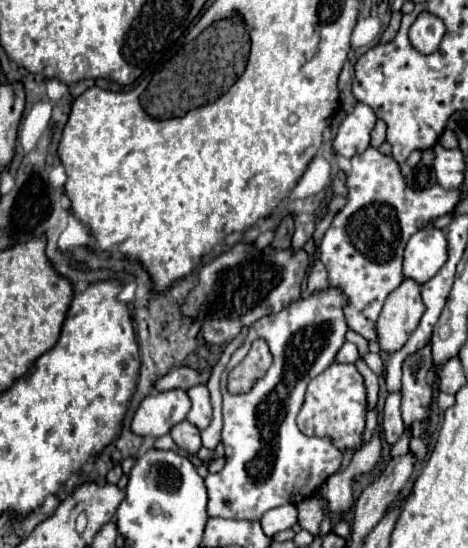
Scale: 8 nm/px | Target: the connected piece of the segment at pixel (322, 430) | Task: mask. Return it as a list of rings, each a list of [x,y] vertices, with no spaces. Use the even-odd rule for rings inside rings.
[[[333,364],[331,368],[327,368],[323,374],[319,374],[317,378],[313,378],[309,382],[305,402],[297,416],[299,430],[307,436],[329,436],[335,440],[337,448],[341,448],[341,450],[361,448],[361,432],[365,428],[365,392],[367,390],[365,390],[363,376],[357,372],[357,368],[353,364]]]

